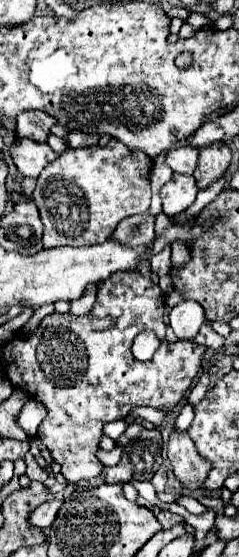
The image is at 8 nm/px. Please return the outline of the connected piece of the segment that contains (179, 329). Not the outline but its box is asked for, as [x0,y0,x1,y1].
[170,299,204,339]

